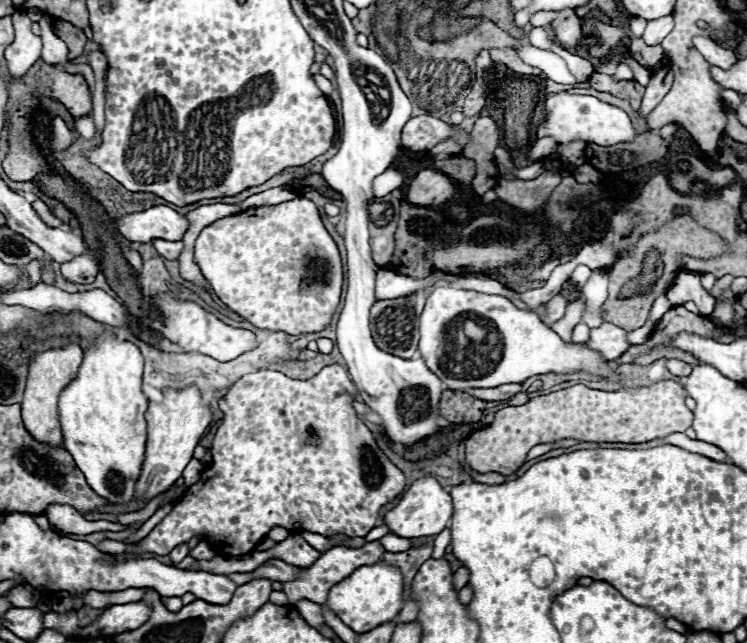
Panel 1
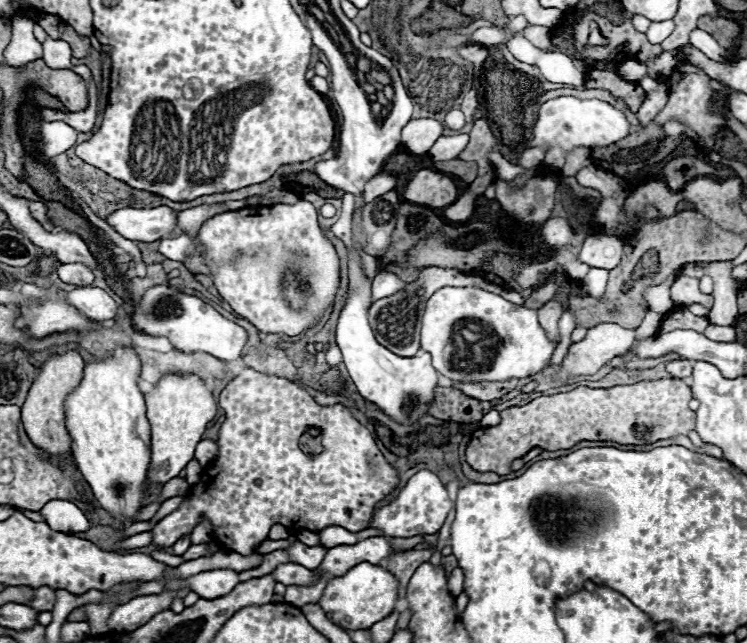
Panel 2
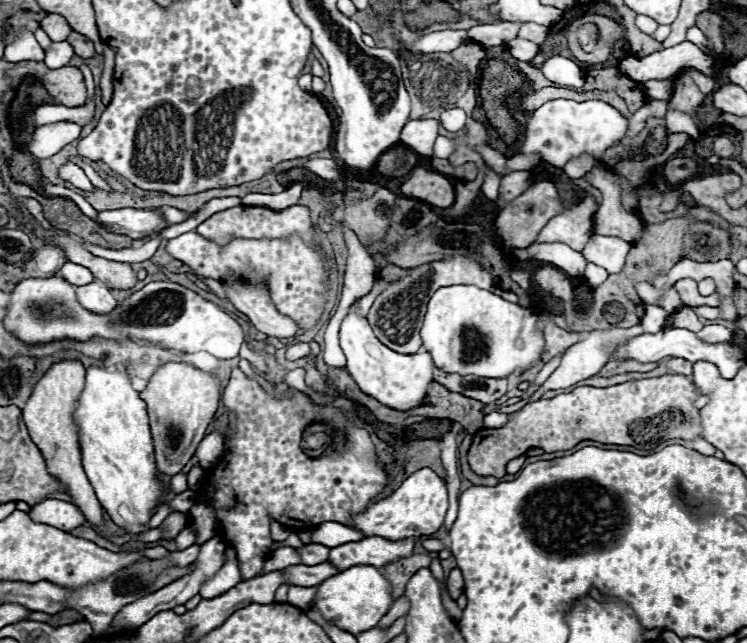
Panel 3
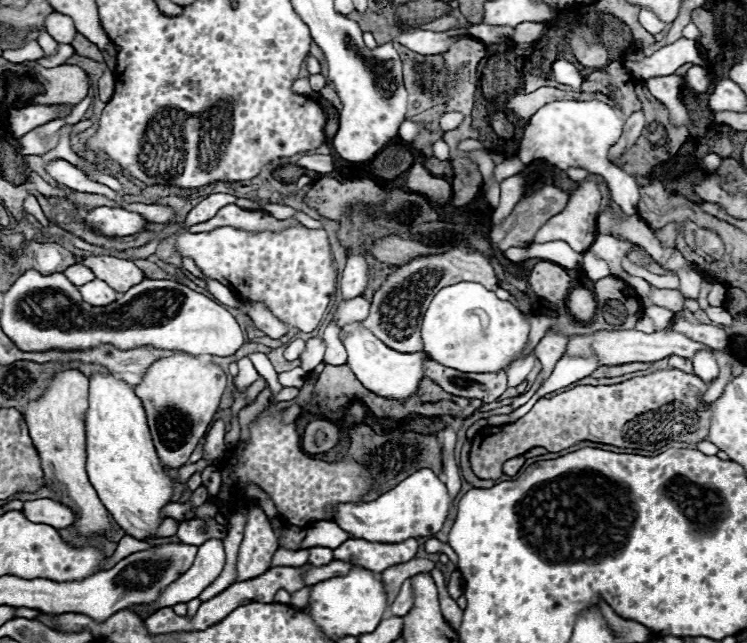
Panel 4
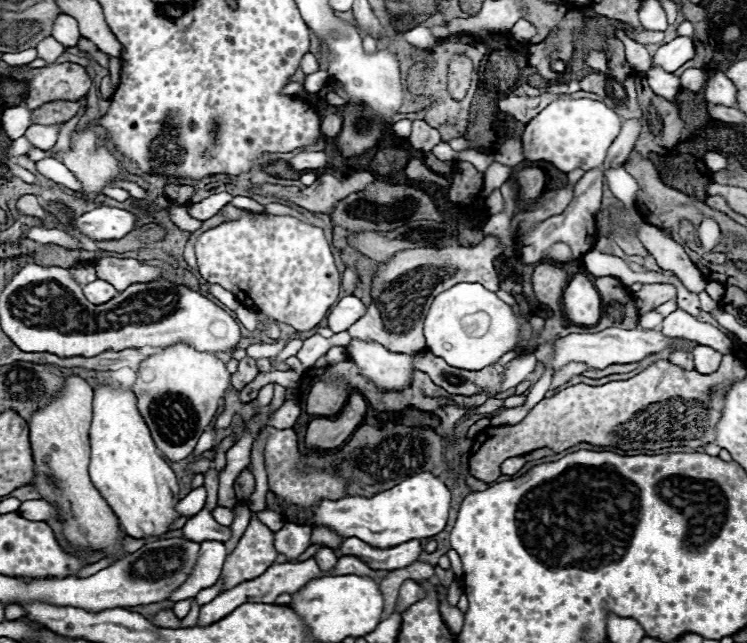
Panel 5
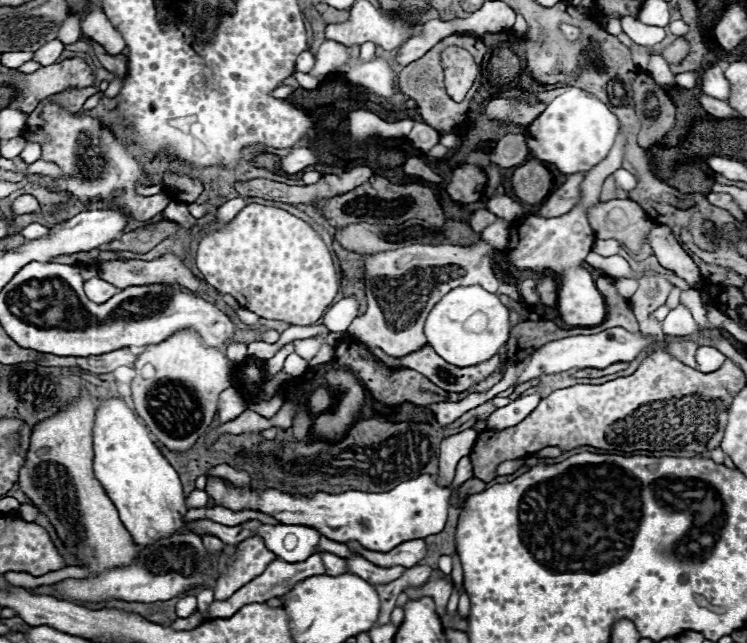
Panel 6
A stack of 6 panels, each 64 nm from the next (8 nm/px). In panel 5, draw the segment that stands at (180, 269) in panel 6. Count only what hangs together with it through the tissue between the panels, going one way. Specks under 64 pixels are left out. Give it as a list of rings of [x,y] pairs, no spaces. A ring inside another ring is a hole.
[[[98,258],[94,260],[96,274],[100,280],[110,282],[118,292],[126,290],[130,284],[152,282],[160,278],[160,268],[140,264],[138,260],[120,260],[120,258]]]

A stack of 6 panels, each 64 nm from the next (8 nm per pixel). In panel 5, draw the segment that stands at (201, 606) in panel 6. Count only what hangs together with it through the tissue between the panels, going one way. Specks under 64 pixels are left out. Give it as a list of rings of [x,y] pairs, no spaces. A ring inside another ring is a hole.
[[[216,582],[214,586],[210,586],[210,588],[202,590],[202,592],[196,596],[196,600],[198,600],[198,604],[202,606],[202,604],[206,604],[206,602],[214,600],[214,598],[216,598],[220,592],[222,592],[222,582]]]

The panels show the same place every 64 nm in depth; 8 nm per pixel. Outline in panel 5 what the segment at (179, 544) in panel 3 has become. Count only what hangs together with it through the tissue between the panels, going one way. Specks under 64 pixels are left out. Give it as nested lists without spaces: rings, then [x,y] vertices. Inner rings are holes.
[[[204,508],[196,516],[192,516],[184,526],[182,526],[182,536],[190,538],[192,542],[204,542],[206,538],[214,538],[218,542],[226,542],[230,538],[230,528],[220,526],[212,514]]]

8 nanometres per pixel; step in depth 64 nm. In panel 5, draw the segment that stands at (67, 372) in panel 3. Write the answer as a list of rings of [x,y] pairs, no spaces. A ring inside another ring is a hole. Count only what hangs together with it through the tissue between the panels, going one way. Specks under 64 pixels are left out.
[[[68,376],[62,390],[30,418],[30,444],[34,454],[36,478],[32,488],[58,510],[62,510],[64,536],[74,548],[102,550],[106,556],[120,554],[124,532],[116,514],[94,488],[88,476],[90,442],[88,428],[92,420],[92,386],[80,376]]]

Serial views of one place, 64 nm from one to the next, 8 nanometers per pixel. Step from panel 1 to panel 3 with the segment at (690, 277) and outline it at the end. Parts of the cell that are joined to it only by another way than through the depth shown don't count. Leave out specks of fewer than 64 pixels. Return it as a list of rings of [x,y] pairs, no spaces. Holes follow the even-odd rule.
[[[682,278],[682,280],[678,280],[678,282],[674,284],[674,288],[678,290],[680,300],[682,300],[686,306],[690,306],[690,308],[694,308],[694,306],[704,306],[704,304],[706,304],[706,306],[716,306],[714,296],[700,296],[700,294],[698,294],[696,280]]]

